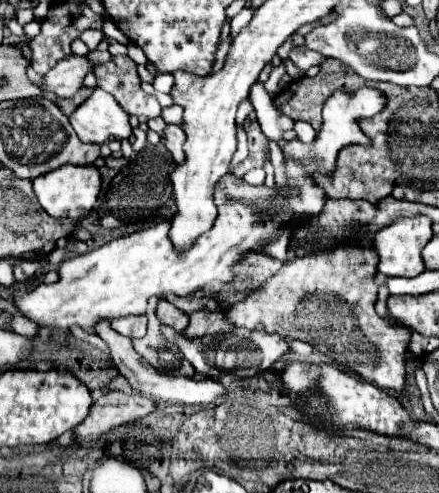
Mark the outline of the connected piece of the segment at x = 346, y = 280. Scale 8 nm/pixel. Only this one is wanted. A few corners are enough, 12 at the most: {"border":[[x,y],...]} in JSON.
{"border":[[374,246],[296,256],[226,312],[404,394]]}

